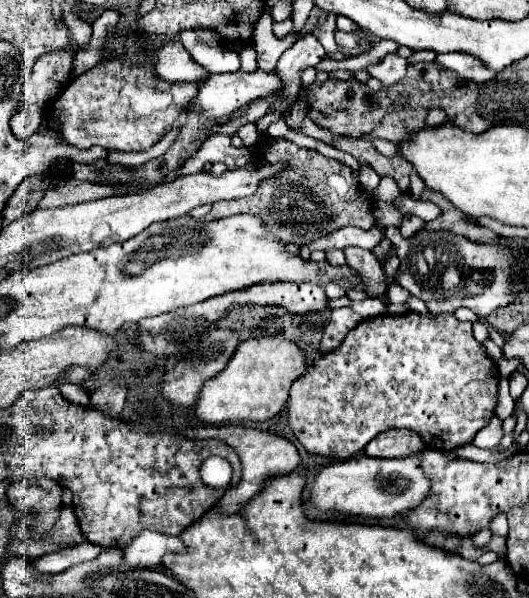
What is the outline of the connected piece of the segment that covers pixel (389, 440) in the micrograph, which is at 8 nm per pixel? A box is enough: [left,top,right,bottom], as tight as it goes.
[365,430,423,458]

